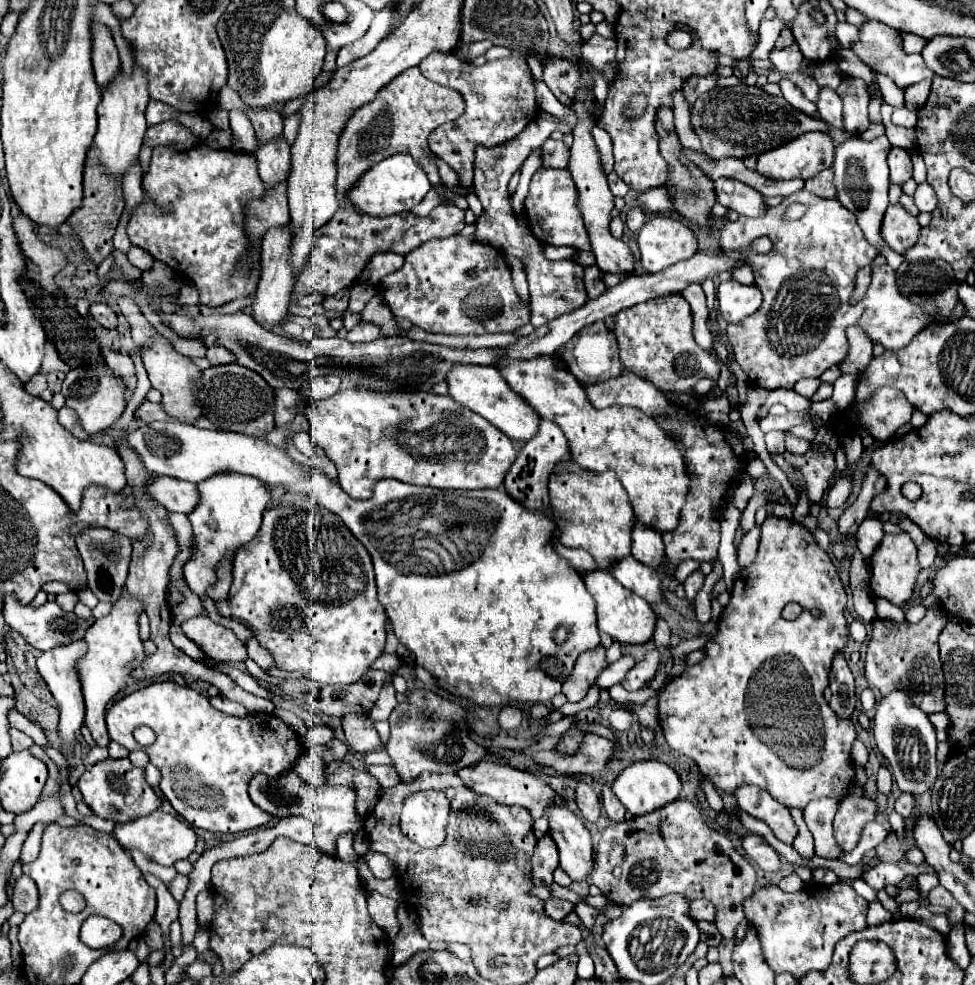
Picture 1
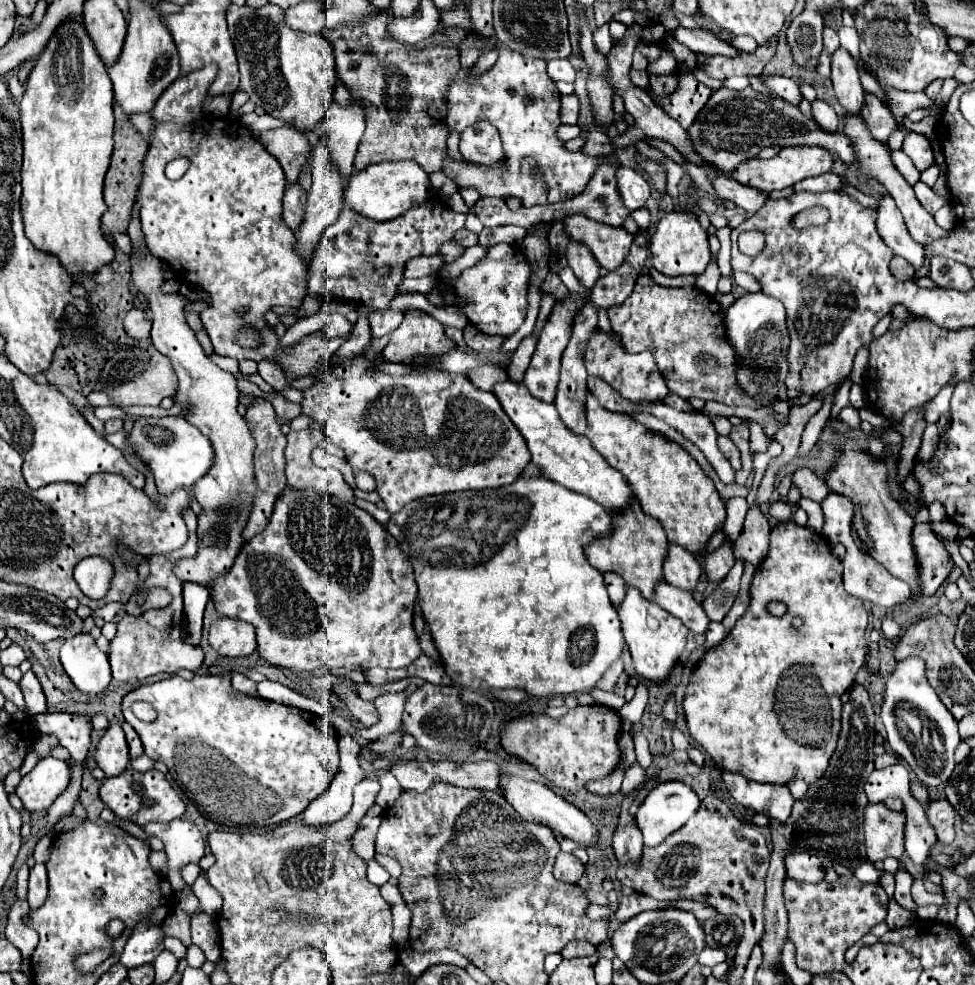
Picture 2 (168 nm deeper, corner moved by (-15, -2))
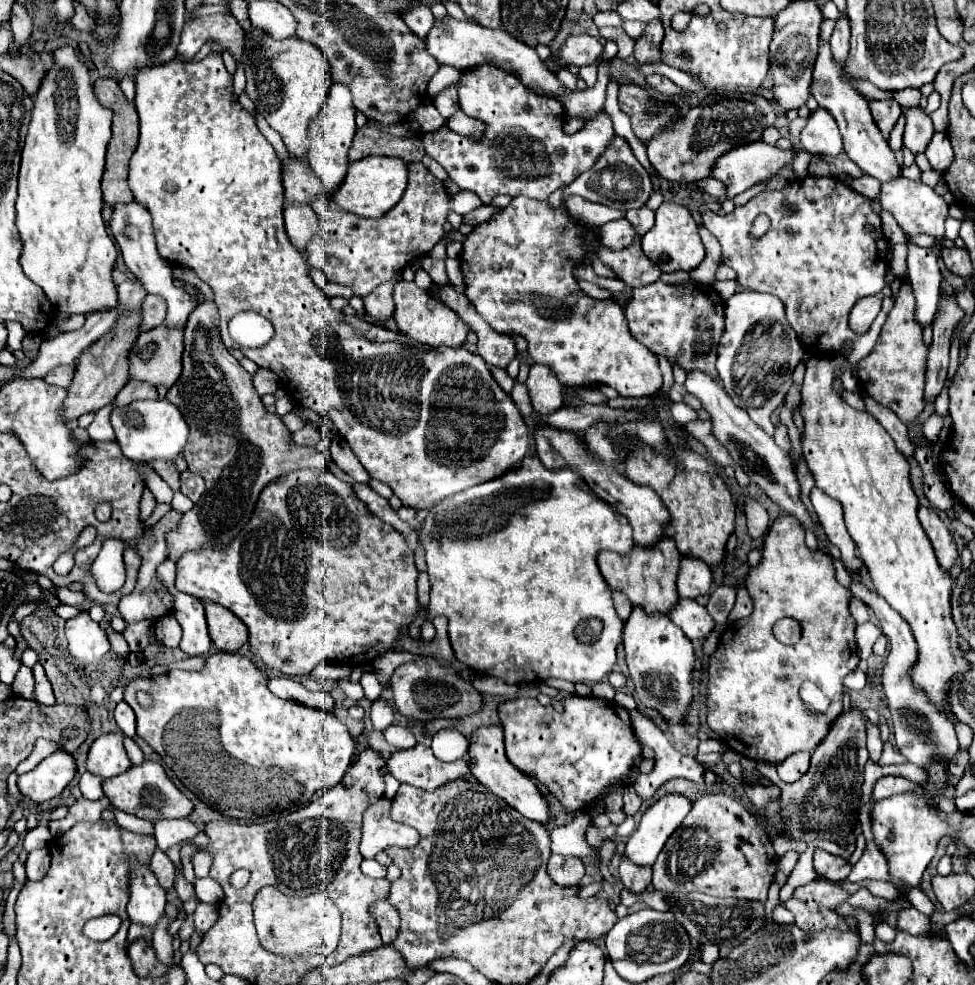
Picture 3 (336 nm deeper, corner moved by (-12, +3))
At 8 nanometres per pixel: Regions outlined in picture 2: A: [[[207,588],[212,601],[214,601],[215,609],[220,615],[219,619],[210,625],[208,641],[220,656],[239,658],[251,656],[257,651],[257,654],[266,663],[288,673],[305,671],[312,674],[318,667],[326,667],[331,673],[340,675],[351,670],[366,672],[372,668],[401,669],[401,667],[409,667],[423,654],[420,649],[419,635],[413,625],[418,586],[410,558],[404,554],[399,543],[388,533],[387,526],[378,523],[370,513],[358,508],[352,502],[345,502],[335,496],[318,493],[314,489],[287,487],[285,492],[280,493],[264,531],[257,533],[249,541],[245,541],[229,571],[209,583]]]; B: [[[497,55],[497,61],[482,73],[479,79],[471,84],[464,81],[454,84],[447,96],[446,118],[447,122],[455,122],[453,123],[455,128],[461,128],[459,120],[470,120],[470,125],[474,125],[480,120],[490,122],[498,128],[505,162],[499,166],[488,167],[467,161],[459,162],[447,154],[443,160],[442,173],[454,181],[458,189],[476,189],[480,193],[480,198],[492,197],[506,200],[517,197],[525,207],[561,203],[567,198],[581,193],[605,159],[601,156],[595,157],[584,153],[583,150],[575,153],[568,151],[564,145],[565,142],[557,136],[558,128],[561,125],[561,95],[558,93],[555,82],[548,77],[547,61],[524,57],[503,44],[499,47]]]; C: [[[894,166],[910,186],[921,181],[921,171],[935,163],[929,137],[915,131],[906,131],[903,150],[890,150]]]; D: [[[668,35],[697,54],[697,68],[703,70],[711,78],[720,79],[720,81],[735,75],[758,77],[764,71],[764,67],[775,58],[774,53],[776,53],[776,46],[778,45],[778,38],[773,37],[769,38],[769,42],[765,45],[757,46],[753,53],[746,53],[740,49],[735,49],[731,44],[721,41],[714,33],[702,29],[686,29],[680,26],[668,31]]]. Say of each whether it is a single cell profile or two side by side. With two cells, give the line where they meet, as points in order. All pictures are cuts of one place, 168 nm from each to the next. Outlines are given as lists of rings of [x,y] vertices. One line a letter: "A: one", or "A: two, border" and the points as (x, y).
A: two, border (220, 616), (240, 618), (249, 622), (253, 626), (256, 650)
B: one
C: two, border (903, 149), (903, 152), (920, 172)
D: two, border (736, 49), (733, 55), (707, 54), (705, 52), (697, 54)

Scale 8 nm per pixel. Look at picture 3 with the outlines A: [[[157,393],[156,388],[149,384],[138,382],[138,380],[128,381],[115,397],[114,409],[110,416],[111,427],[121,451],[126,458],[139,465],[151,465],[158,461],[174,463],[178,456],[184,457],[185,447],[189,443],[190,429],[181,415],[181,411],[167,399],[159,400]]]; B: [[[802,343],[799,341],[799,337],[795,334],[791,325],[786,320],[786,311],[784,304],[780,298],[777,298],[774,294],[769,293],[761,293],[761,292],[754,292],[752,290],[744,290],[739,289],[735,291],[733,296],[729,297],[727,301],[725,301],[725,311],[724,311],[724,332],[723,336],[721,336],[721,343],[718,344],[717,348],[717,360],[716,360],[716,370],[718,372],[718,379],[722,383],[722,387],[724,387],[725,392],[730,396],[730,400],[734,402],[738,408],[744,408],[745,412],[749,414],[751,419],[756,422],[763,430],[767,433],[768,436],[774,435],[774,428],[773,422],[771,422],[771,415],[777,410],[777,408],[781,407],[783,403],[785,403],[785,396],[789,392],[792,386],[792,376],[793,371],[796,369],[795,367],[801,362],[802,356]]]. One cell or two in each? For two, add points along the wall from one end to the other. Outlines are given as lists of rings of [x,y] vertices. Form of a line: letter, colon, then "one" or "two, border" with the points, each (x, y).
A: two, border (158, 399), (134, 399), (122, 407), (114, 407)
B: one

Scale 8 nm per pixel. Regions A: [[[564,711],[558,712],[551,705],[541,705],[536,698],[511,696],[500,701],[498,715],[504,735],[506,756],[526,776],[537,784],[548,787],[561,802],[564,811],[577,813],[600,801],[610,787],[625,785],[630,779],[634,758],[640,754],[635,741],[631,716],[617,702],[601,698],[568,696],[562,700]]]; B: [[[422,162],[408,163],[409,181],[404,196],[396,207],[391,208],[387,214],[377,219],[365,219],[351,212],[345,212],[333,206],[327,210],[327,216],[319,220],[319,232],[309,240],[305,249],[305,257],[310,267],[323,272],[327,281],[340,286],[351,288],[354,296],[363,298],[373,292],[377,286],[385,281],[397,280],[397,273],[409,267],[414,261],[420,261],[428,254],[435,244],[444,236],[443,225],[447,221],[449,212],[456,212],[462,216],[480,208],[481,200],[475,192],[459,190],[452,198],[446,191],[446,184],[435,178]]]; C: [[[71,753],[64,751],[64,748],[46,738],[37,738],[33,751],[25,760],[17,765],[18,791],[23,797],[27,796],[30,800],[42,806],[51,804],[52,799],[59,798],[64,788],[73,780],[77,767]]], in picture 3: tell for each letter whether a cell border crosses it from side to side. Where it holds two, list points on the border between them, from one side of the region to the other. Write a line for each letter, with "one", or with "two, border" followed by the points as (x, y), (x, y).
A: one
B: one
C: two, border (63, 750), (50, 753), (28, 771), (18, 775)

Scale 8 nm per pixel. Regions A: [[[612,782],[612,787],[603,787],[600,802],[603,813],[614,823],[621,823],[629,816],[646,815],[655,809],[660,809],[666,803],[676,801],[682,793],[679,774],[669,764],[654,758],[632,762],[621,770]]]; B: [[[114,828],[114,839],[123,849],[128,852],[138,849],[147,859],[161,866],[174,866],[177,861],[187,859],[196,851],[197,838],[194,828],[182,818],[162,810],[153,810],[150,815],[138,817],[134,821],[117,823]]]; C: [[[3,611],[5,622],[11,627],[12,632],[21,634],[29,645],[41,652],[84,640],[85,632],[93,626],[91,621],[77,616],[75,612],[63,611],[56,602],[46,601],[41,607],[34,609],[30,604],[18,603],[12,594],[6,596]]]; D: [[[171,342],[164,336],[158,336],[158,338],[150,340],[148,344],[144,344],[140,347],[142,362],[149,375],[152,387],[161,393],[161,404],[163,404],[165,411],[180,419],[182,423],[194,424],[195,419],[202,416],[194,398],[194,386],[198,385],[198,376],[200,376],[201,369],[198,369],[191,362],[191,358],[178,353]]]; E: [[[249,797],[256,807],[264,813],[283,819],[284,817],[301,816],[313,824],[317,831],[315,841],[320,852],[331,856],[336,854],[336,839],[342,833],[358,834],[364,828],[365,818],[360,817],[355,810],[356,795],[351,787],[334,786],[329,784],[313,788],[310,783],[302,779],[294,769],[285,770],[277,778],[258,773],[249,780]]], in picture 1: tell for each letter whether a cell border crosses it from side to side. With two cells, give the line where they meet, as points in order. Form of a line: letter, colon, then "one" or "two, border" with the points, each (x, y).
A: two, border (612, 787), (618, 800), (625, 807), (629, 815)
B: one
C: one
D: one
E: one

